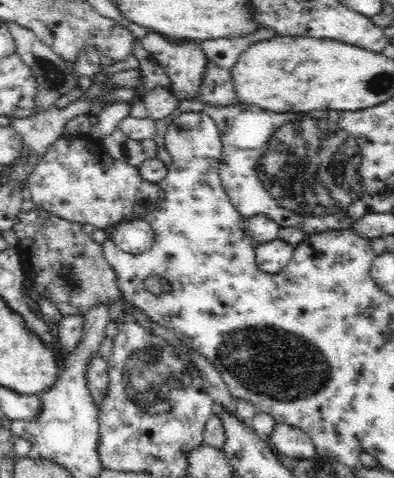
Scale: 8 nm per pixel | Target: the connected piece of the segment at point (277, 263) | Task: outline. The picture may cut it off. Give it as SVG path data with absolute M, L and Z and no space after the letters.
M277 237L271 242L258 243L255 260L263 272L278 273L291 262L295 247Z

